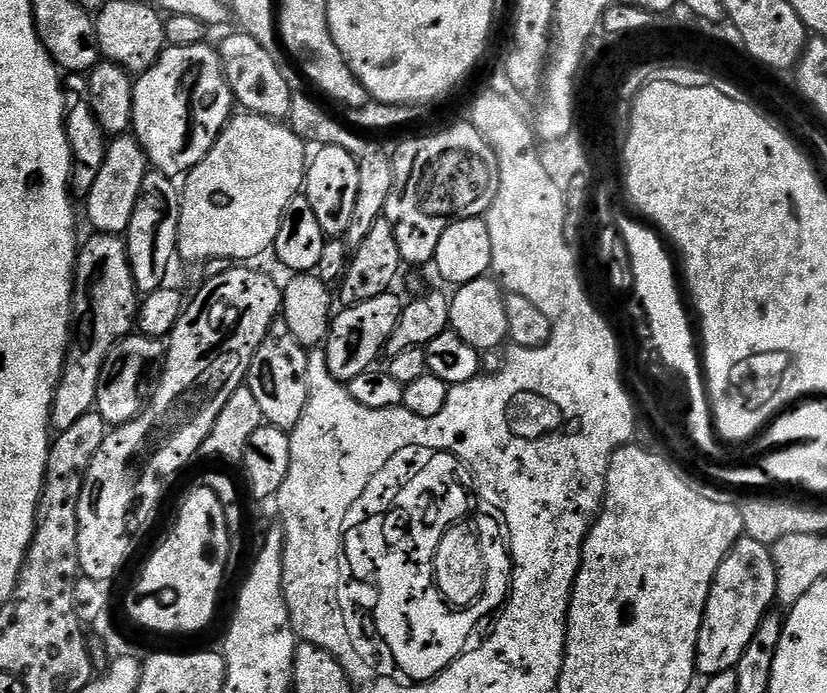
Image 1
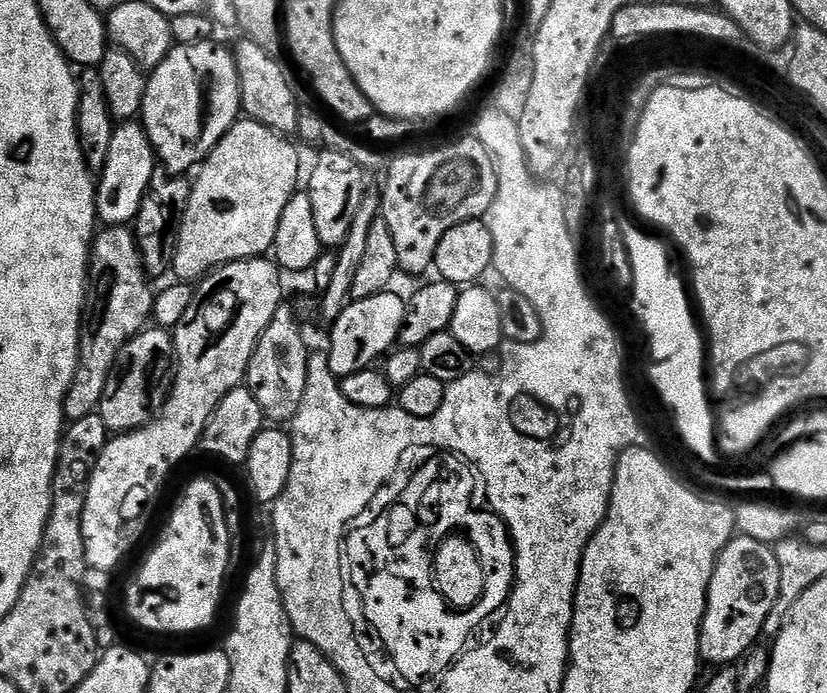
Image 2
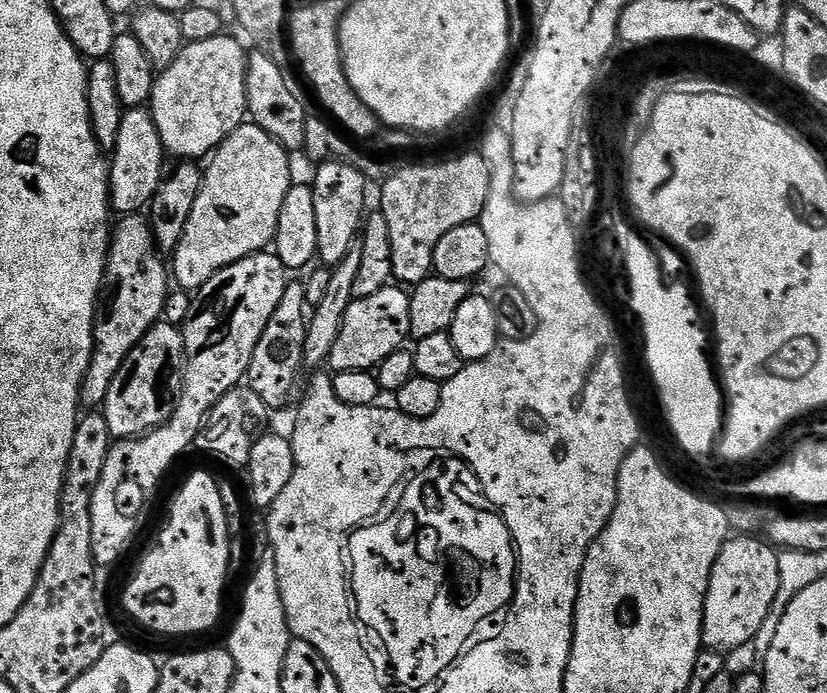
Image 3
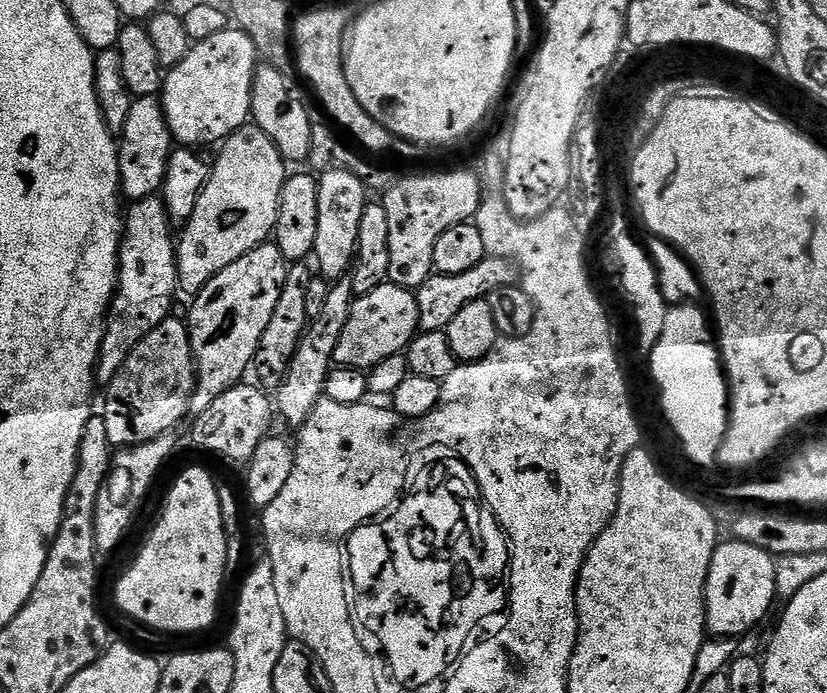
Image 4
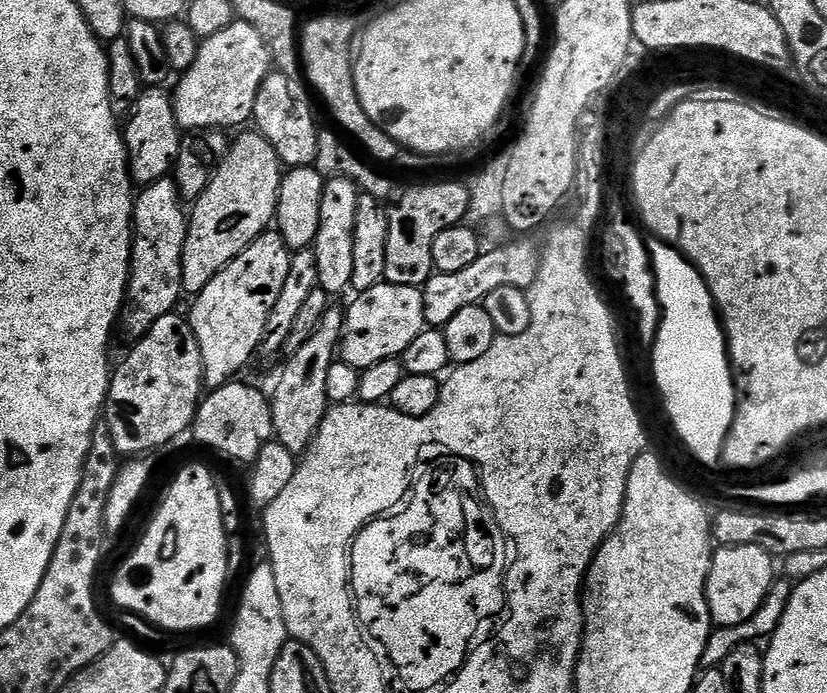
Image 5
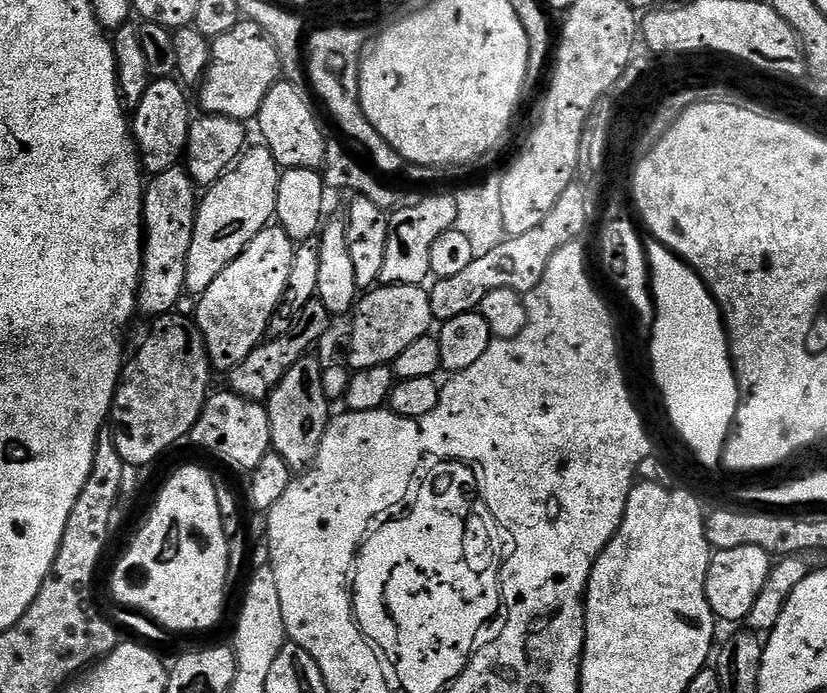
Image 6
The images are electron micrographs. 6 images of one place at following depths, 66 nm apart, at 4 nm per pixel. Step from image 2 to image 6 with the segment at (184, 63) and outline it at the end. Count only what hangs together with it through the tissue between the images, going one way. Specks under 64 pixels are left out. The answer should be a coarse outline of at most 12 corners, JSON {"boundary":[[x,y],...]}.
{"boundary":[[252,20],[212,41],[201,109],[251,121],[281,79]]}

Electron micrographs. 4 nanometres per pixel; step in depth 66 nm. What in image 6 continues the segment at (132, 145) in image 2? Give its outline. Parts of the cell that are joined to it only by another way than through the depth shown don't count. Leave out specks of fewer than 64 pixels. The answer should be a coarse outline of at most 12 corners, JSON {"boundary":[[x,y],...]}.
{"boundary":[[153,79],[131,113],[140,167],[177,167],[194,119],[185,85]]}

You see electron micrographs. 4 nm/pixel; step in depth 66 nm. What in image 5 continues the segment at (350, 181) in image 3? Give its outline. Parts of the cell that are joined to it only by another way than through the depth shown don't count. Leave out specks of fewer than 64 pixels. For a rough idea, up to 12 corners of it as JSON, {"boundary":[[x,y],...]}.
{"boundary":[[324,181],[314,251],[318,286],[336,298],[354,278],[360,187]]}

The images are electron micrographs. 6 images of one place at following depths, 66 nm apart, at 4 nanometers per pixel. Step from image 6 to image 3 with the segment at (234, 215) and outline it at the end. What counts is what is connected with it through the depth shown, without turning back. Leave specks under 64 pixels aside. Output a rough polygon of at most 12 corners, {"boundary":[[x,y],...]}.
{"boundary":[[245,122],[211,153],[174,284],[276,239],[288,149]]}

